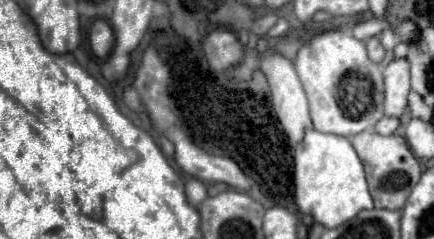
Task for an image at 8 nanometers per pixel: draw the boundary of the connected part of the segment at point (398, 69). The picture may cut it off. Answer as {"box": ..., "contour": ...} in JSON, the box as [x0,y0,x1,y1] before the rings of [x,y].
{"box":[383,58,411,118],"contour":[[[405,58],[391,60],[385,70],[385,104],[383,110],[387,116],[401,118],[403,110],[407,108],[407,94],[411,90],[409,86],[409,62]]]}

